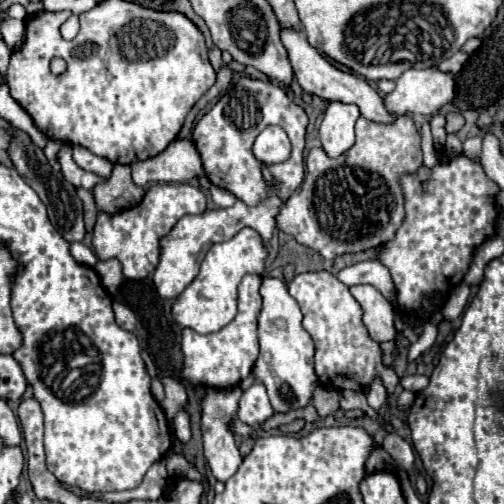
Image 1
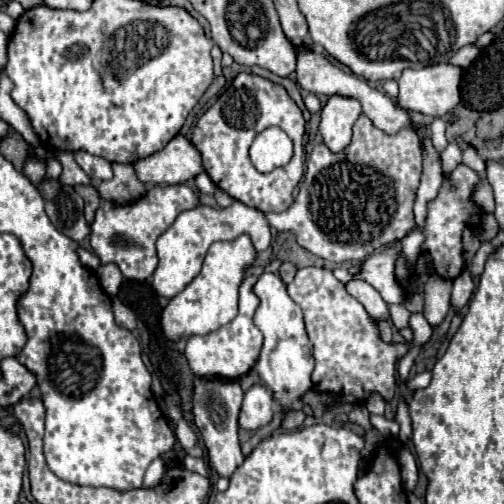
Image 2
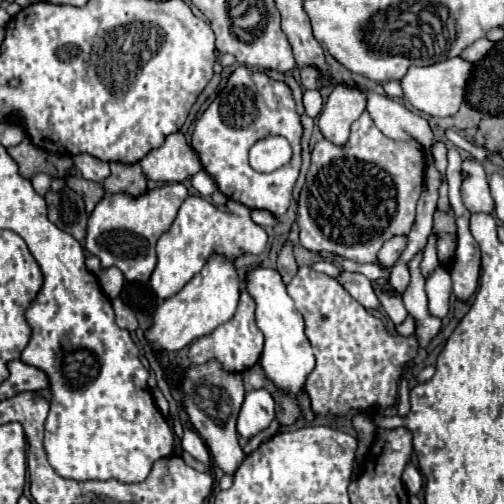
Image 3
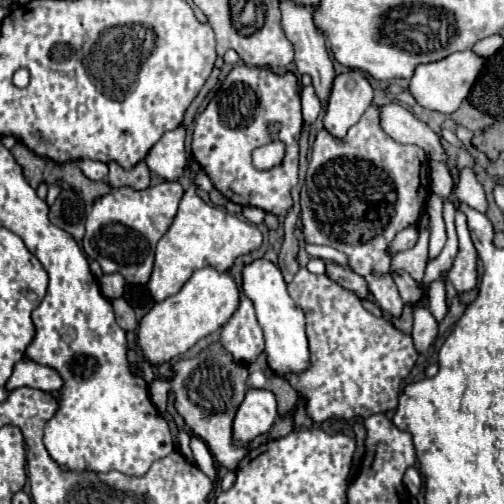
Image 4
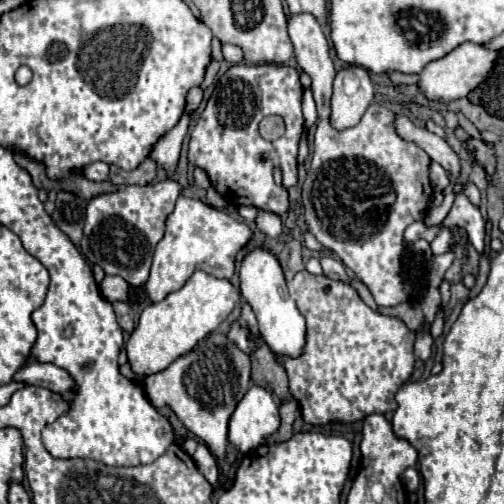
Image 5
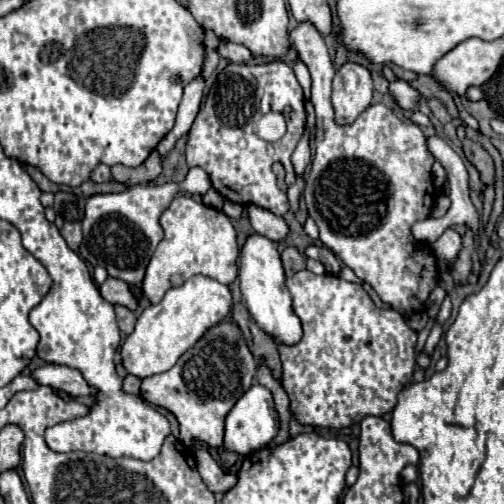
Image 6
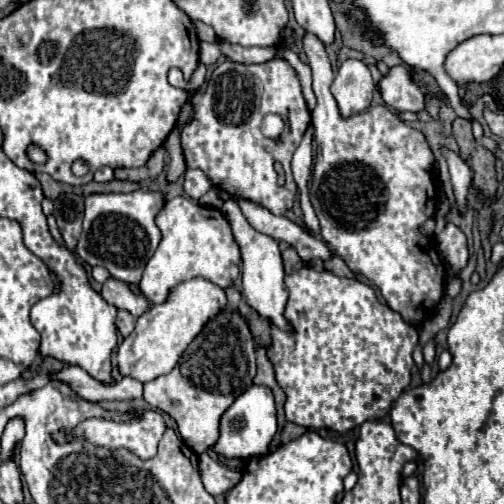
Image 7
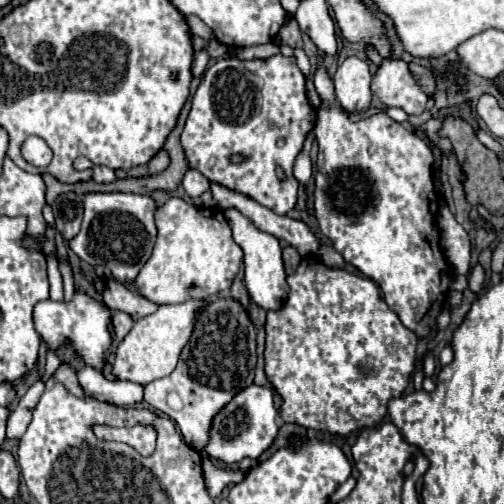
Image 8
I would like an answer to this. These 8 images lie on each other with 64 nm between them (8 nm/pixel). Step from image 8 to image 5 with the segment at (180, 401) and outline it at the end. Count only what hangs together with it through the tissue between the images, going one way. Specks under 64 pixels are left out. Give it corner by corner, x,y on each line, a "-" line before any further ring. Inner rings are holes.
212,332
192,352
180,356
166,370
144,378
142,386
154,406
170,406
184,428
202,440
212,454
224,458
228,446
228,418
250,388
250,356
236,348
224,332

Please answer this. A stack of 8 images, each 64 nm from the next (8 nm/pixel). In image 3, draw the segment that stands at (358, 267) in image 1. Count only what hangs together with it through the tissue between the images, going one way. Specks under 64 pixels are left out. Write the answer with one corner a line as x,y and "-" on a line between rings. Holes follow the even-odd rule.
394,236
392,240
388,240
382,250
378,252
378,260
382,262
382,266
392,266
396,262
396,258
400,258
400,254
404,252
408,244
408,236
-
328,260
314,262
314,264
312,264
312,268
314,268
316,272
324,272
324,274
328,274
328,276
338,276
338,272
340,272
340,268
338,268
336,264
328,262

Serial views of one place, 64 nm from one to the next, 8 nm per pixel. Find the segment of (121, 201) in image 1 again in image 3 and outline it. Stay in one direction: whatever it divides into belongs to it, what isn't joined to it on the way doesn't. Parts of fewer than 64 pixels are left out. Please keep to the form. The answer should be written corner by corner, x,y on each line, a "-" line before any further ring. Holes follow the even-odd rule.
112,162
112,174
102,182
108,194
128,192
132,196
140,196
148,190
148,178
144,176
140,164
120,164

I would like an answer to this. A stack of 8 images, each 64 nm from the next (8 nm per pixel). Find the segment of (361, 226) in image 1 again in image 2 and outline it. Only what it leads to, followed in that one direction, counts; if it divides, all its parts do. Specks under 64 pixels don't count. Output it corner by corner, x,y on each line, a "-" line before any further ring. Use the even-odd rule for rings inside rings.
360,116
354,124
352,142
342,152
334,154
328,150
326,144
318,144
308,154
306,174
298,186
298,196
294,204
280,214
268,212
266,220
276,230
290,230
296,234
296,240
302,248
310,250
316,256
322,256
330,262
348,262
356,260
362,262
368,258
376,248
398,242
414,228
414,200
416,190
420,184
422,174
422,146
420,136
412,130
400,130
396,136
388,136
378,130
368,116

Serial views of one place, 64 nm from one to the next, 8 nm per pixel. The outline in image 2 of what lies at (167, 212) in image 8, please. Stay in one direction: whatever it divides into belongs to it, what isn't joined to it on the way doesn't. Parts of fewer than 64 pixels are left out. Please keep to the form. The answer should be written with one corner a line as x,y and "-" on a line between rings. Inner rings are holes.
234,200
228,208
212,208
206,204
198,204
192,210
180,212
180,216
174,220
174,224
158,238
156,250
158,250
158,266
152,274
152,288
158,296
174,298
180,290
186,288
186,284
192,282
194,276
200,274
204,256
214,242
232,242
236,236
250,236
252,246
256,252
264,252
270,246
270,226
264,218
264,212
250,208
246,204
240,204

